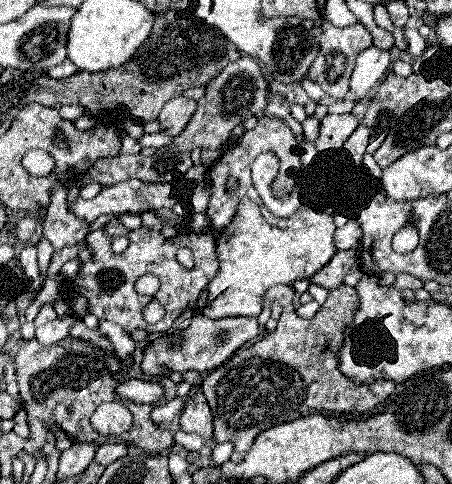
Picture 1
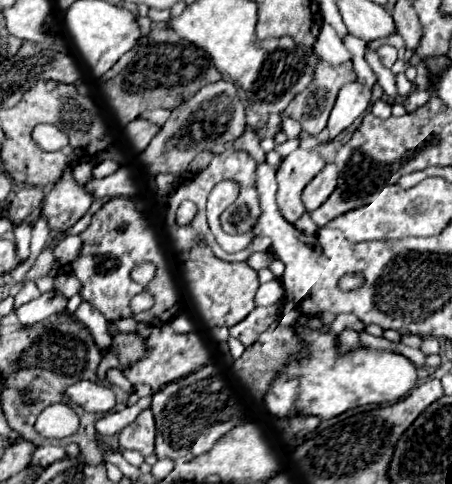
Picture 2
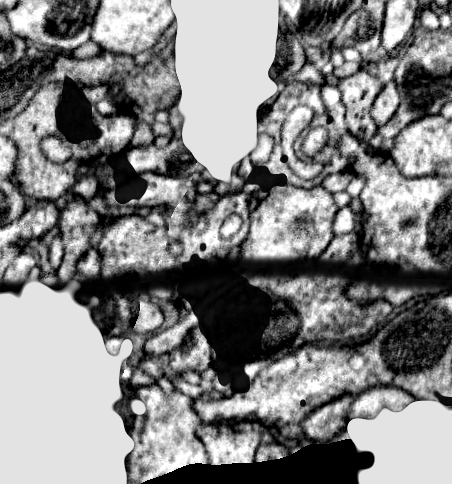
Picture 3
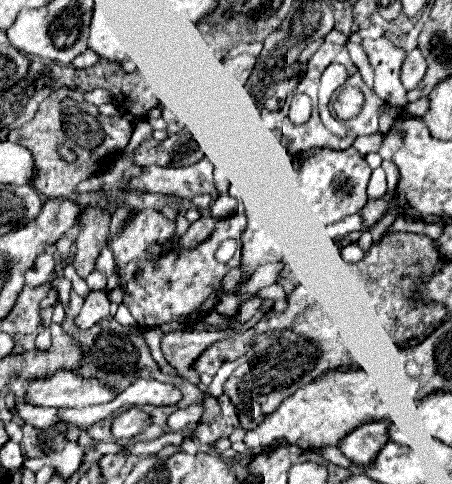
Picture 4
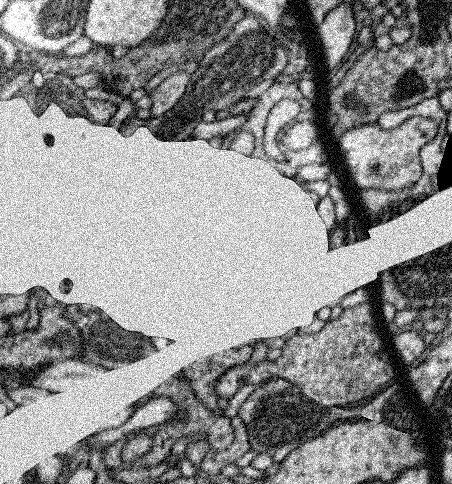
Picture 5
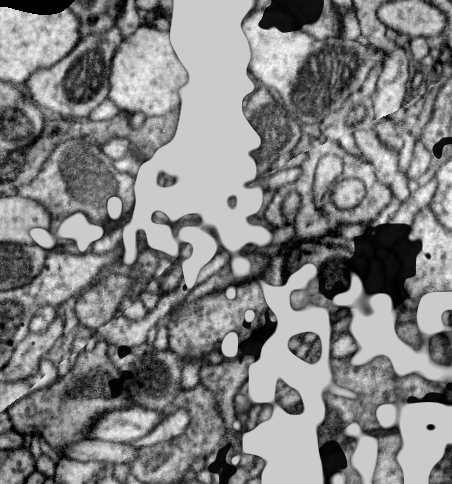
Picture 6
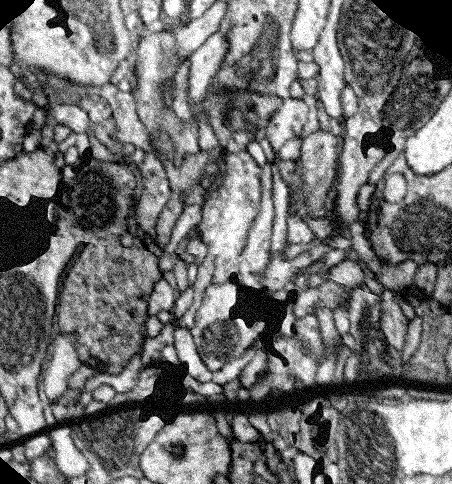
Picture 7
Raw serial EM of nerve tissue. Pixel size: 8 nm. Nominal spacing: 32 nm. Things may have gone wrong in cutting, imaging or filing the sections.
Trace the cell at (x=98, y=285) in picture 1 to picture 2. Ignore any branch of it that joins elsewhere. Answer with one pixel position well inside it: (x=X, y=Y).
(x=117, y=241)

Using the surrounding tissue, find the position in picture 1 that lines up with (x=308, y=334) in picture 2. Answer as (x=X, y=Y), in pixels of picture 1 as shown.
(x=374, y=296)

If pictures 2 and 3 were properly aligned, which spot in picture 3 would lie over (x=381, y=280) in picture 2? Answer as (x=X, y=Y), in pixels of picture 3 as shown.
(x=435, y=220)

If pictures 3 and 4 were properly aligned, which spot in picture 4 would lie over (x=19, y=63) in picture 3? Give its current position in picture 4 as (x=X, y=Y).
(x=20, y=77)

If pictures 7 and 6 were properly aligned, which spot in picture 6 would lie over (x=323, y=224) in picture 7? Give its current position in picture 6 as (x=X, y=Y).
(x=148, y=259)

